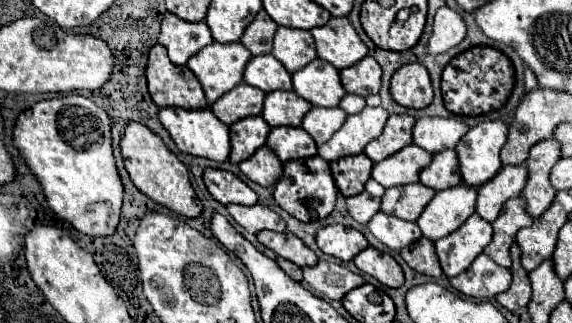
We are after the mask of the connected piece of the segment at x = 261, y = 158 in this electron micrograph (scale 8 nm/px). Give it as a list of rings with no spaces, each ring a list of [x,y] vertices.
[[[262,146],[250,158],[240,162],[240,170],[260,186],[274,186],[282,176],[282,162],[270,152],[270,148]]]

